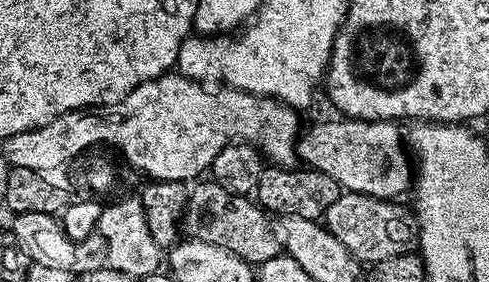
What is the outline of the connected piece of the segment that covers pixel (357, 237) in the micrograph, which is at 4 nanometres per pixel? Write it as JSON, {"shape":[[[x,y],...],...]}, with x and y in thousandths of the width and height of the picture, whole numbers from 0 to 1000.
{"shape":[[[706,677],[693,699],[693,713],[685,713],[677,741],[669,741],[661,791],[679,833],[693,840],[693,855],[710,869],[710,883],[730,915],[732,933],[761,940],[775,926],[791,926],[791,911],[834,904],[855,872],[857,833],[838,752],[828,752],[824,738],[810,734],[812,727],[810,716],[791,706],[769,706],[742,684]]]}

